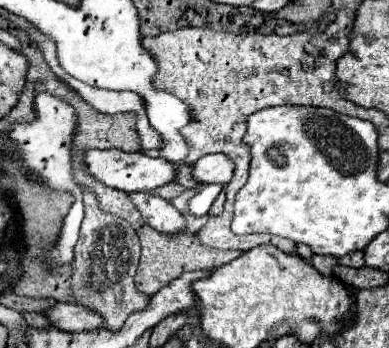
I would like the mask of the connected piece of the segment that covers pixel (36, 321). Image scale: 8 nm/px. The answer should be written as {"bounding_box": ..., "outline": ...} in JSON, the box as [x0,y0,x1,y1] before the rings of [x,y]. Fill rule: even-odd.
{"bounding_box":[23,312,51,330],"outline":[[[27,312],[23,314],[27,320],[29,320],[29,326],[31,328],[37,328],[37,330],[43,330],[43,328],[51,328],[47,316],[41,316],[41,314],[33,314],[33,312]]]}

